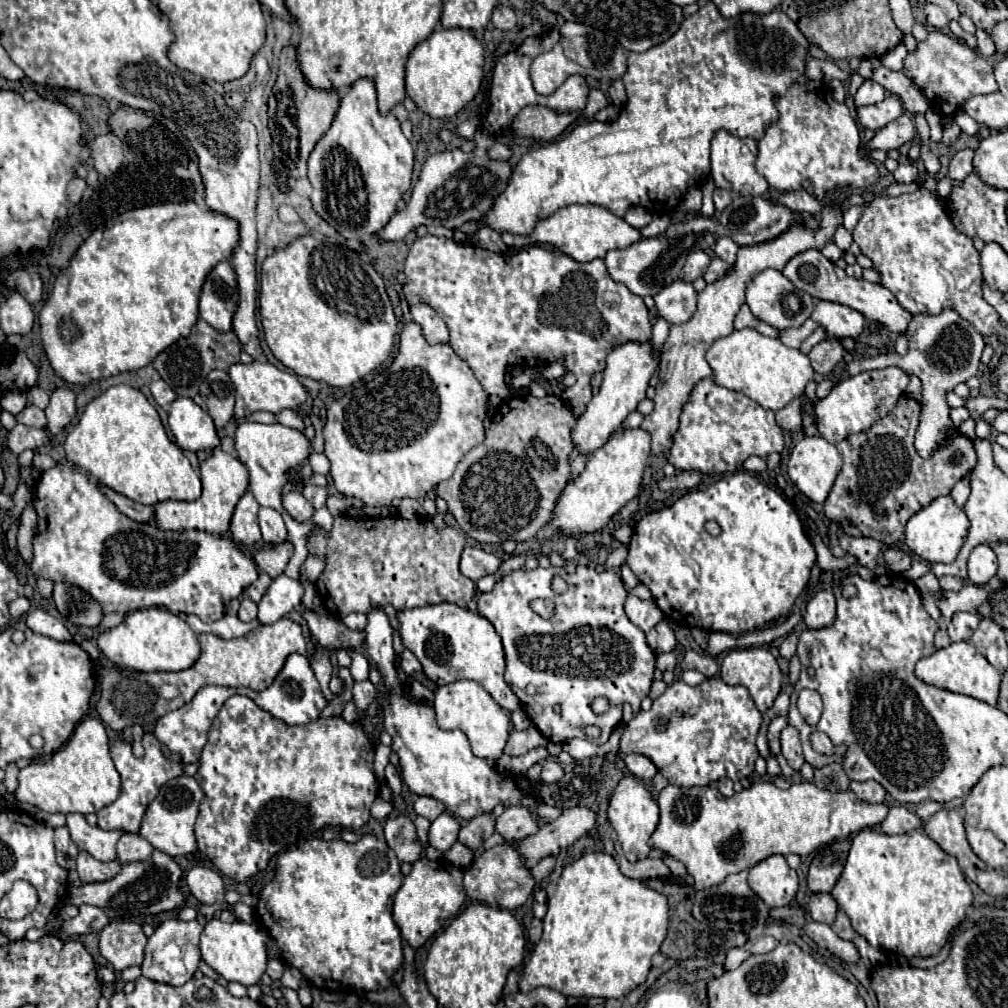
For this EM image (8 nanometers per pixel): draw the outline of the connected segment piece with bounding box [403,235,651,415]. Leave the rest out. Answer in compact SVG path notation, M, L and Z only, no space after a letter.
M425 235L415 239L403 273L407 275L407 285L403 287L407 303L427 303L439 313L449 329L449 345L469 363L483 389L501 399L505 399L505 369L515 369L517 365L531 369L563 361L565 369L577 377L577 383L563 401L575 415L583 415L593 397L589 385L591 375L605 369L607 353L625 341L651 339L651 323L643 299L633 295L623 283L613 281L601 259L579 263L543 245L529 245L501 255L481 247L459 245L447 237Z

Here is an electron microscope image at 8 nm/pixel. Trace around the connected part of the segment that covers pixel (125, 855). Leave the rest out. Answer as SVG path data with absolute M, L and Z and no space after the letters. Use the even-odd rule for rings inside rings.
M123 833L117 843L117 857L121 863L149 859L153 845L137 833Z

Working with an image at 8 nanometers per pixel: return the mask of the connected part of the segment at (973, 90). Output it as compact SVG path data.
M931 31L925 41L917 43L915 51L907 53L903 73L919 87L929 107L939 115L955 115L971 97L997 91L991 63L967 47L961 39L941 31Z

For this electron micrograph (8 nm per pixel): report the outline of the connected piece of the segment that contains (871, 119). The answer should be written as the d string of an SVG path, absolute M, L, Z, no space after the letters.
M887 95L881 103L875 103L875 105L857 107L859 123L871 131L885 127L889 121L893 121L901 115L903 115L903 105L901 105L901 99L895 95Z

